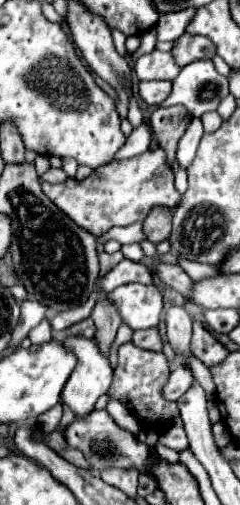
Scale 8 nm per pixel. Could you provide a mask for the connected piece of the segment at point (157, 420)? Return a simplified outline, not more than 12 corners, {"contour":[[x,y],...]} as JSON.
{"contour":[[119,347],[111,399],[125,403],[143,431],[163,433],[179,417],[161,395],[163,353]]}

